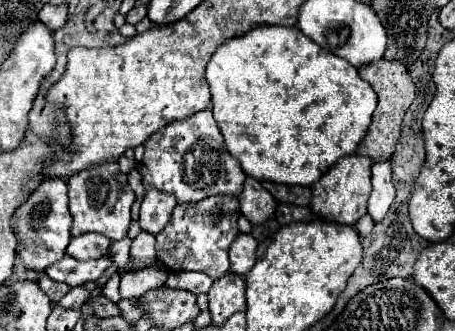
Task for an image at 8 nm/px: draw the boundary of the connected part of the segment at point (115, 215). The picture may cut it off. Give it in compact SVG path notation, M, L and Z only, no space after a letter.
M104 161L74 173L68 179L70 189L70 213L72 213L72 237L82 233L102 233L112 241L126 237L130 229L130 207L134 203L134 191L128 185L126 175L120 171L116 161Z

